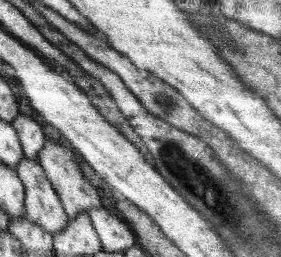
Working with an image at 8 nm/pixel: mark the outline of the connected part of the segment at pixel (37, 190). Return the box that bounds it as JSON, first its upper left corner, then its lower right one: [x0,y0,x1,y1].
[16,158,69,234]

